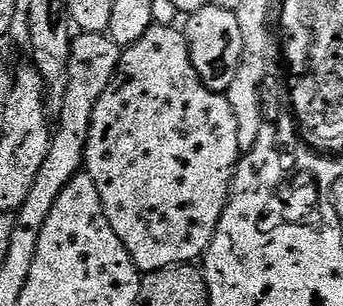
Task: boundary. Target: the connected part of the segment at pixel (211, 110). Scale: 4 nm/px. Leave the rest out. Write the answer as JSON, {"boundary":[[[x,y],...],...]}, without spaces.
{"boundary":[[[155,23],[135,45],[125,46],[118,70],[108,91],[100,95],[100,103],[96,103],[96,111],[92,111],[92,127],[88,131],[84,172],[90,176],[92,183],[96,183],[96,191],[100,191],[100,199],[104,203],[108,223],[112,223],[112,231],[116,231],[120,243],[124,243],[139,273],[145,275],[173,265],[188,265],[197,262],[205,254],[216,235],[216,227],[220,223],[222,212],[229,202],[230,186],[234,183],[234,171],[238,167],[239,160],[238,128],[230,100],[225,95],[214,93],[208,87],[204,87],[200,75],[196,75],[196,67],[192,67],[185,32],[181,28],[173,29],[170,25]]]}

